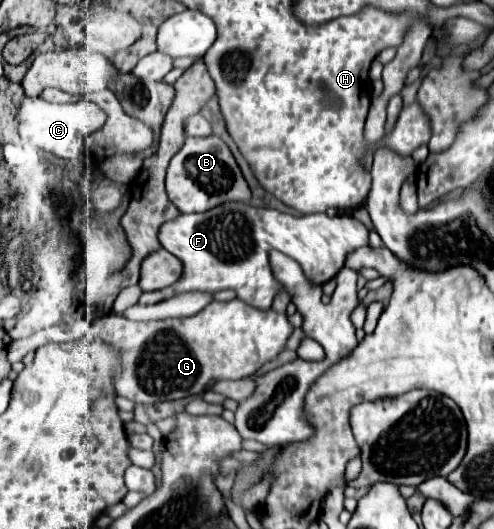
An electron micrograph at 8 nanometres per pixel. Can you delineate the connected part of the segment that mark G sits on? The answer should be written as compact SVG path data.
M212 300L196 316L132 322L110 314L110 342L122 352L122 374L114 380L118 396L156 404L204 394L218 380L240 380L284 350L292 326L286 314L258 310L242 300Z

